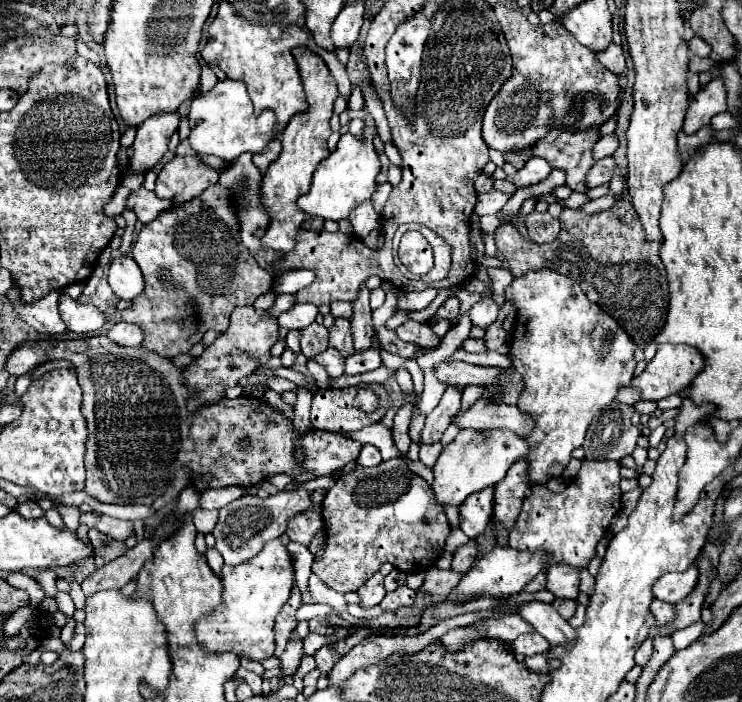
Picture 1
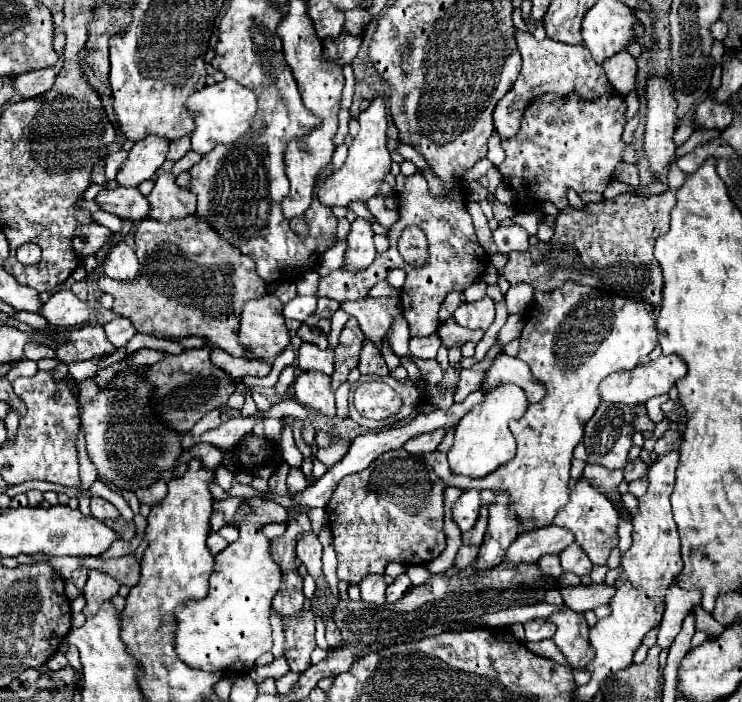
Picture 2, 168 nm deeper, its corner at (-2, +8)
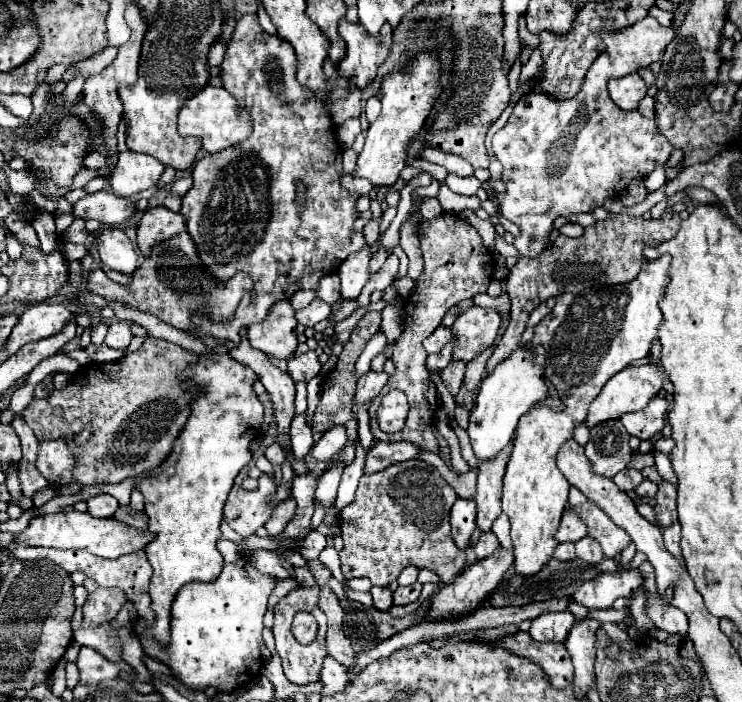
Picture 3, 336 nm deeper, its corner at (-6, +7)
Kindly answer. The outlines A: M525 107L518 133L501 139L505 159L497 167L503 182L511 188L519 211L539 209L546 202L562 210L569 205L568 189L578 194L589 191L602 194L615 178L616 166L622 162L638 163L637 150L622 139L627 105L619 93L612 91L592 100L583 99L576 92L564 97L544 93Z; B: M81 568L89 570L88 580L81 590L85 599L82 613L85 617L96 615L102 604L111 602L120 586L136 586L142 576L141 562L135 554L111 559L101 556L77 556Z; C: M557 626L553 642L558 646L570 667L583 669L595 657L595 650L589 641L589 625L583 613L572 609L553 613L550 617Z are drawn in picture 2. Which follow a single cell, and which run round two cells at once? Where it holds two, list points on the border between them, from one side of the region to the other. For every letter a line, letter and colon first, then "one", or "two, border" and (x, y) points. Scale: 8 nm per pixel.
A: one
B: two, border (89, 570), (95, 569), (109, 574), (120, 585)
C: one

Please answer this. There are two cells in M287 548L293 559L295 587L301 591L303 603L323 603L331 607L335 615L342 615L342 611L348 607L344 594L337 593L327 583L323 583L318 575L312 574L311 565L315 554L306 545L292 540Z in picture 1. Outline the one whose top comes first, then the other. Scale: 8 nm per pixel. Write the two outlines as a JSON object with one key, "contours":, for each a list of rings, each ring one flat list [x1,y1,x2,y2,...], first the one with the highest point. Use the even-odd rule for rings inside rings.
{"contours":[[[292,540,288,543,287,548,293,559,295,587,298,587,301,591,303,603,312,604,313,600,310,598,309,594,306,593,306,588,310,574,312,574,311,565,313,565,315,554,312,554,312,552,309,551,309,547,306,547,306,545]],[[310,574,306,593,312,598,313,603,323,603,331,607,335,615,342,615,342,611,348,607,344,594,337,593,327,583,323,583,318,575]]]}

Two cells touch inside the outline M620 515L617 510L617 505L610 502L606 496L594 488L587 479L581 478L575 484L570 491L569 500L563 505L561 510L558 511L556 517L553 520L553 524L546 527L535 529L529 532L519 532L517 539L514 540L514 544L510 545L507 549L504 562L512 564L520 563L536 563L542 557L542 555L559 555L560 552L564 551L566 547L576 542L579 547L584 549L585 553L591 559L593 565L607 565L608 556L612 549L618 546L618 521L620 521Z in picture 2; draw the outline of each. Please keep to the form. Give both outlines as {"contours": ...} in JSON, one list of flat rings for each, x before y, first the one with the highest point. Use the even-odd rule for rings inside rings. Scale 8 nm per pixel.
{"contours":[[[581,478,570,491,569,500,558,511,553,525,570,529,575,535,575,542,584,549,593,565,607,565,612,549,618,546,618,521,620,515,617,505,610,502,606,496,594,488,587,479]],[[550,524,529,532,519,532,514,544,507,549,504,562,512,564,536,563,542,555,559,555,575,542,570,529]]]}

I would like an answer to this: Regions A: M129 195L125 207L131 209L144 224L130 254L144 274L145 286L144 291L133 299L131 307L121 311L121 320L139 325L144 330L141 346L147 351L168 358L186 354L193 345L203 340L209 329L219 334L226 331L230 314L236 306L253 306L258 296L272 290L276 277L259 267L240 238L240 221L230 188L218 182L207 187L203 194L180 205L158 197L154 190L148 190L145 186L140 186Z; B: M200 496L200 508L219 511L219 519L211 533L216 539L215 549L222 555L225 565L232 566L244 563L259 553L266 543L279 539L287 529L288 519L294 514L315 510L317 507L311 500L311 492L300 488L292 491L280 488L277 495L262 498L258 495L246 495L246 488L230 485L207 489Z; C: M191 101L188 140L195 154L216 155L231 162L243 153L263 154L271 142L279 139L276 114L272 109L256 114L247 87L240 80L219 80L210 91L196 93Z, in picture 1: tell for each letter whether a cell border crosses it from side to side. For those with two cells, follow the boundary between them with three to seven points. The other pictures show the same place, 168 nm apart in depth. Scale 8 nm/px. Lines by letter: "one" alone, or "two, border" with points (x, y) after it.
A: two, border (173, 206), (162, 210), (153, 219), (144, 224)
B: two, border (245, 494), (228, 502), (218, 510)
C: one

